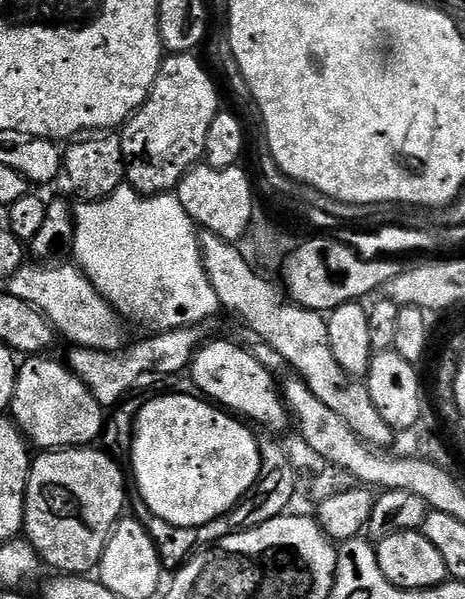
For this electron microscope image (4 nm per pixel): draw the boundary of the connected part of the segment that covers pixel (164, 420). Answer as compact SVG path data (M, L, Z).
M171 393L168 397L155 397L147 399L140 411L135 416L133 434L131 437L131 473L133 485L139 488L139 497L147 504L147 513L153 517L160 517L165 523L173 523L177 527L193 527L199 529L204 525L208 525L210 521L215 521L219 517L223 517L226 513L230 513L236 505L240 504L254 490L255 486L261 480L263 473L263 460L259 454L257 447L257 436L254 432L250 433L246 429L248 426L244 424L238 416L232 415L230 412L224 411L222 408L216 407L210 400L204 399L202 396L194 395L190 397L187 393Z

